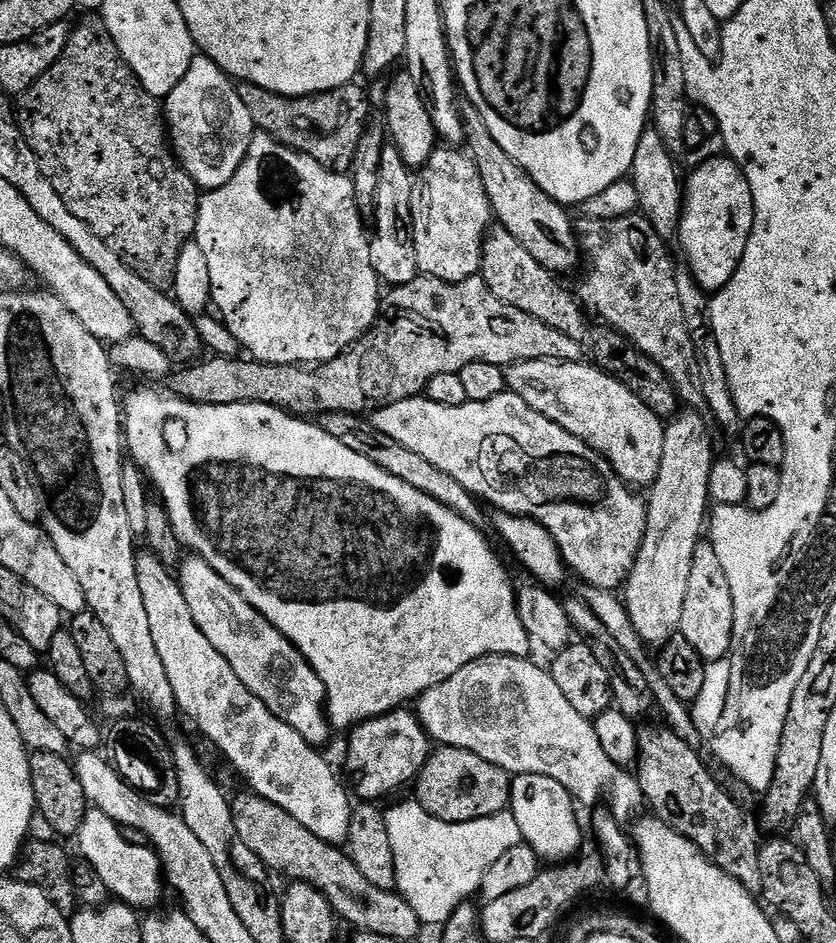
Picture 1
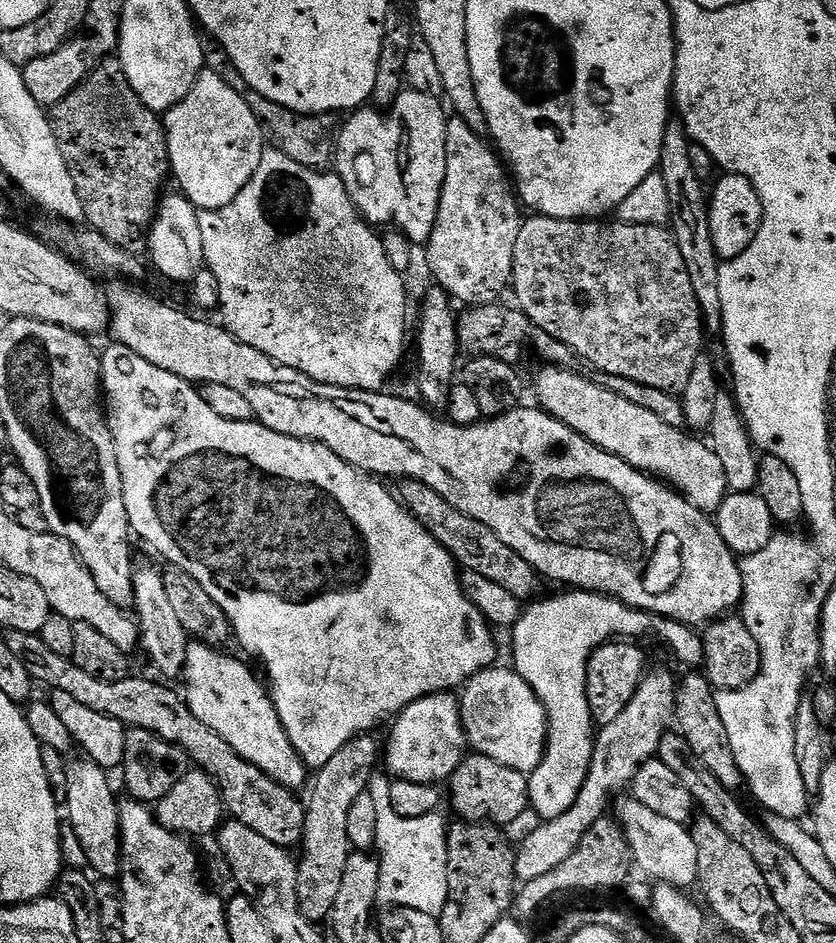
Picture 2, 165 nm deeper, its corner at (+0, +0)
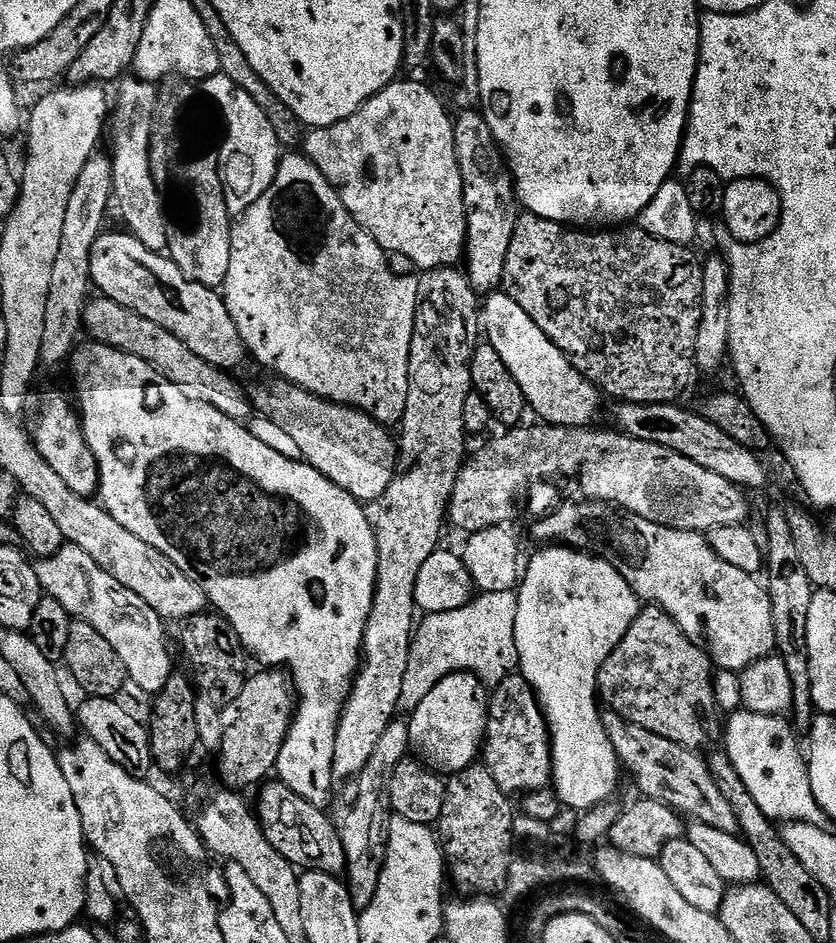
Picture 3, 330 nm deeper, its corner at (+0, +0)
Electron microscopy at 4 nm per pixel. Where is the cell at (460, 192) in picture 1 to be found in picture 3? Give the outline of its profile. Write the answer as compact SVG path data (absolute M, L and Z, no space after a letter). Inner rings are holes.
M463 109L460 116L456 116L455 153L458 154L459 170L462 171L464 188L464 205L467 206L468 236L464 260L470 268L468 277L477 295L488 296L497 291L504 281L505 258L510 250L510 238L514 238L514 226L522 215L521 205L516 198L516 184L512 181L511 170L504 165L504 159L493 138L493 132L486 122L483 113L477 109Z

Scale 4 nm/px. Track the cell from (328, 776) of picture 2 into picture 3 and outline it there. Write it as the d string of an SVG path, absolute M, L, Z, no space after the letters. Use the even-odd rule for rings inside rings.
M456 266L429 268L419 277L418 310L414 322L414 338L410 342L410 394L406 398L404 419L398 425L400 436L398 432L396 477L375 501L376 509L368 512L368 520L372 524L378 546L376 593L372 599L370 618L364 627L360 667L352 682L352 690L344 702L334 738L332 779L336 782L355 781L362 766L366 766L366 762L370 762L370 757L374 755L378 738L386 734L386 726L397 719L398 698L401 697L406 666L410 663L414 625L418 620L415 584L426 560L441 547L440 535L444 532L444 524L446 528L448 503L466 459L463 415L466 398L474 391L472 355L482 340L482 300L472 288L469 277L463 271L460 273L460 270Z

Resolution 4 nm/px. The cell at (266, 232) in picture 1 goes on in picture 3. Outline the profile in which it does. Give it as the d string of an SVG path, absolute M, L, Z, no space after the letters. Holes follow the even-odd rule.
M303 154L285 155L278 166L278 174L274 174L274 182L270 182L270 190L250 206L243 216L232 225L232 241L230 242L230 270L226 273L222 295L226 302L226 310L230 310L230 318L234 318L234 326L238 326L238 334L242 338L247 355L252 356L264 368L269 368L279 379L296 384L307 392L313 392L324 400L334 404L346 404L349 408L358 408L361 412L372 416L385 426L399 425L404 419L406 398L410 394L410 342L414 338L414 322L418 310L419 279L412 276L399 276L392 272L388 265L389 257L370 233L346 210L336 185L332 184Z

